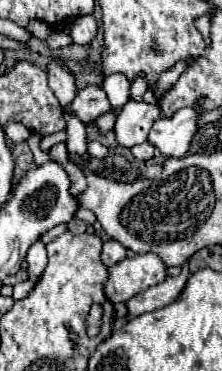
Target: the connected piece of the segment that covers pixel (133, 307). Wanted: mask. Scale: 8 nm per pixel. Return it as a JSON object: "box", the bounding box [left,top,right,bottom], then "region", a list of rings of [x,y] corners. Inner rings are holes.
{"box":[126,263,190,317],"region":[[[184,263],[182,265],[182,273],[178,277],[166,277],[160,285],[152,285],[152,289],[132,297],[126,303],[128,305],[128,313],[132,317],[136,317],[136,315],[142,315],[142,313],[148,313],[148,311],[156,311],[160,307],[170,305],[172,301],[176,301],[180,297],[188,277],[190,277],[188,263]]]}

